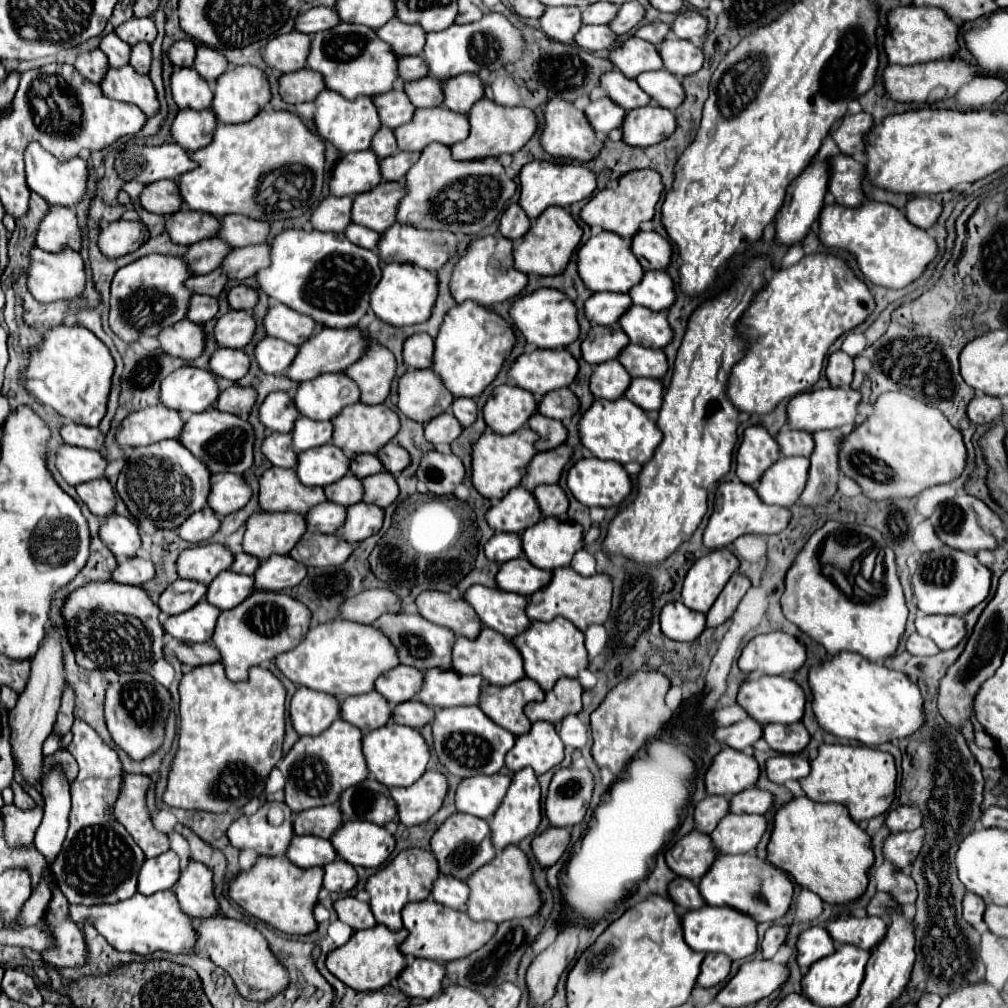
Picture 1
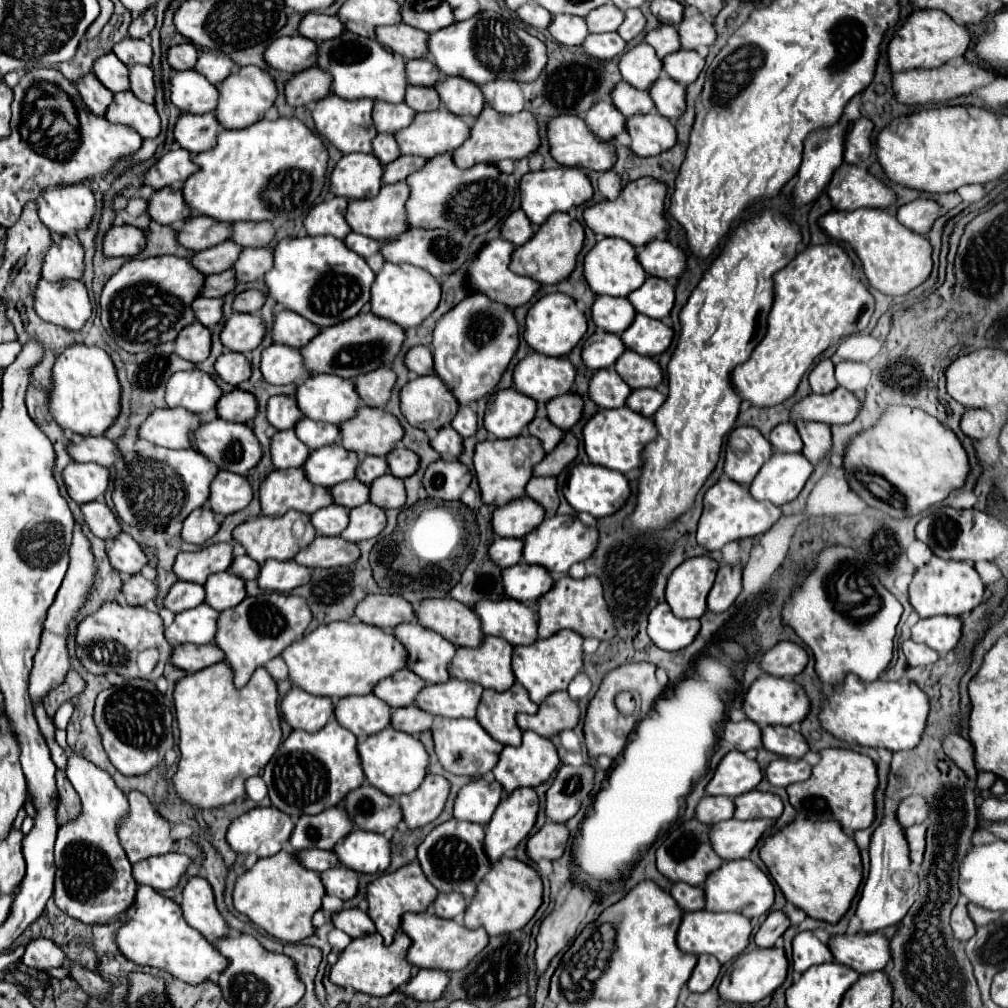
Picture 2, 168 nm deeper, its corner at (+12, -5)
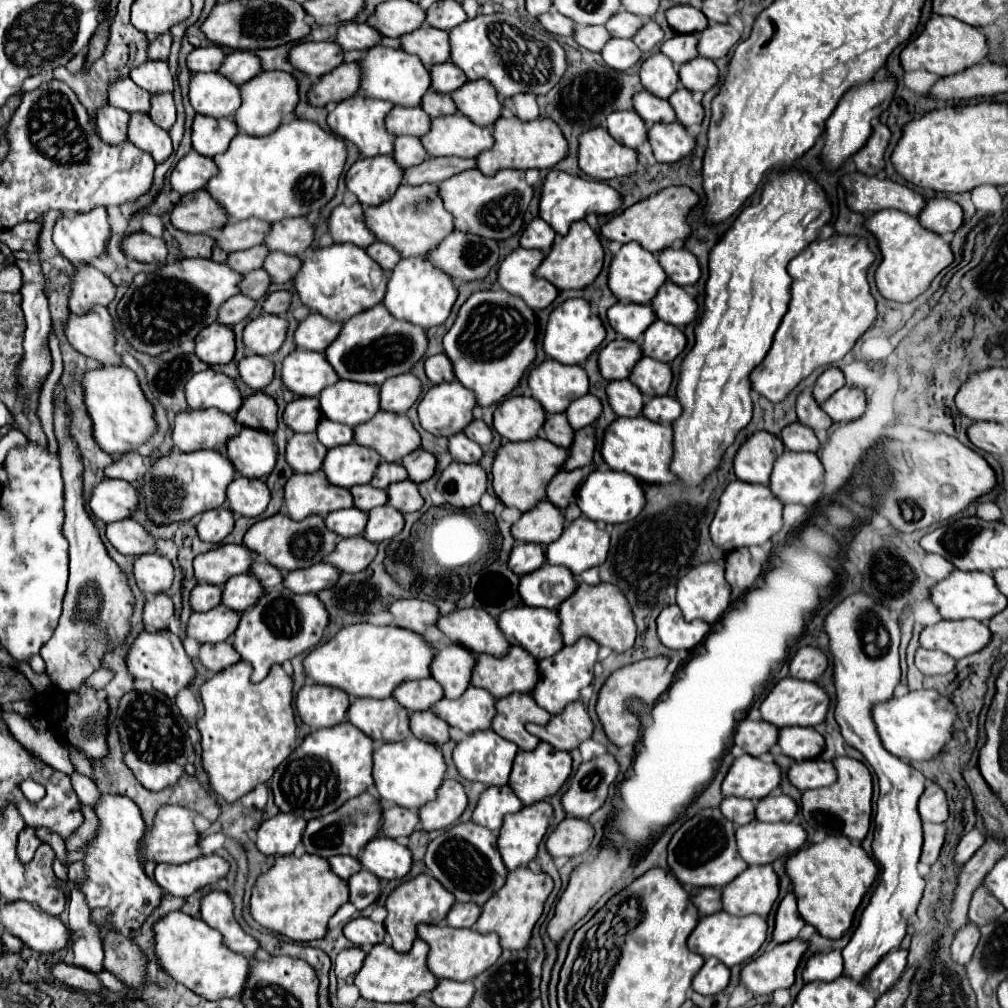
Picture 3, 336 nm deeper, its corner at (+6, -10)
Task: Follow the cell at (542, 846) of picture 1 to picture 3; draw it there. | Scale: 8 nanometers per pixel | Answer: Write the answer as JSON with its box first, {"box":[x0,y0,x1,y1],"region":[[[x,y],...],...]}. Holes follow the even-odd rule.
{"box":[546,816,594,858],"region":[[[566,816],[556,830],[546,838],[546,852],[552,858],[558,856],[578,856],[584,854],[592,842],[594,830],[586,820],[576,820],[572,816]]]}

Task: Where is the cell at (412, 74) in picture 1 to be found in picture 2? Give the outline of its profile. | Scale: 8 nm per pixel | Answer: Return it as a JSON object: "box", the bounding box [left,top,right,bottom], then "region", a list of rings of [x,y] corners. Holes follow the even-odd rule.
{"box":[406,59,442,87],"region":[[[428,59],[408,61],[406,73],[408,73],[408,81],[412,85],[426,85],[426,87],[434,87],[442,77],[442,75],[438,75],[438,67],[434,67]]]}

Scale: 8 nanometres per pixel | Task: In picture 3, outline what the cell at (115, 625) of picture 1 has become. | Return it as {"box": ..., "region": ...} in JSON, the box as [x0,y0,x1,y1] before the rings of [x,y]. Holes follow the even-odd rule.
{"box":[126,630,194,698],"region":[[[142,630],[138,634],[138,642],[140,644],[130,646],[130,652],[126,656],[126,666],[128,666],[128,672],[132,674],[132,678],[150,680],[156,690],[164,692],[170,698],[174,698],[180,688],[184,688],[192,682],[194,666],[192,666],[192,660],[186,656],[182,640],[178,636],[174,636],[168,630],[156,630],[156,632]]]}

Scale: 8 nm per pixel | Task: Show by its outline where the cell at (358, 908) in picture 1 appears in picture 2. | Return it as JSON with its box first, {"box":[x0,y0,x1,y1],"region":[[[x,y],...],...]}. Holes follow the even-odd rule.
{"box":[332,909,376,939],"region":[[[344,909],[344,911],[336,913],[332,917],[332,921],[334,921],[336,929],[342,929],[352,939],[376,933],[376,927],[374,927],[372,919],[364,911],[360,911],[360,909]]]}

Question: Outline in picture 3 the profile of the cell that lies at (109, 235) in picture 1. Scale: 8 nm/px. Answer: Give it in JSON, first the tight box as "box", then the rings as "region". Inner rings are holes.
{"box":[120,232,168,262],"region":[[[146,232],[126,234],[120,242],[122,252],[138,262],[166,262],[168,248],[162,238],[154,238]]]}

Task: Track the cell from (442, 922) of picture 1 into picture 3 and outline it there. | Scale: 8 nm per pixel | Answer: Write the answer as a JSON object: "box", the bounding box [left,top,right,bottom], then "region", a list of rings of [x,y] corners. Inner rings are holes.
{"box":[416,924,502,982],"region":[[[420,924],[416,930],[418,930],[418,938],[422,938],[430,946],[426,962],[436,978],[450,978],[458,982],[472,980],[474,976],[490,968],[502,952],[496,934],[480,934],[474,928],[456,930],[440,924]]]}

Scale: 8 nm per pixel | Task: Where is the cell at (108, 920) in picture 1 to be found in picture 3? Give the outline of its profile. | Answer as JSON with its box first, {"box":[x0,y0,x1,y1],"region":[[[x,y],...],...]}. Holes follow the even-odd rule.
{"box":[154,910,250,1000],"region":[[[180,910],[168,912],[164,918],[156,920],[154,932],[154,956],[164,972],[168,972],[176,982],[184,984],[192,992],[206,1000],[222,1000],[240,996],[240,988],[248,976],[250,958],[234,954],[222,944],[220,932],[206,926],[200,918],[192,918]]]}

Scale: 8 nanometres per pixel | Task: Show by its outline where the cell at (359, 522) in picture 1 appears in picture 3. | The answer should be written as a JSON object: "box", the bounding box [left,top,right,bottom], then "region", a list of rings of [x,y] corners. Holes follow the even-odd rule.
{"box":[364,504,404,544],"region":[[[388,504],[378,506],[374,510],[370,510],[368,514],[368,524],[364,530],[364,538],[372,540],[374,544],[394,538],[396,534],[400,534],[404,526],[404,518],[400,512],[396,512],[396,508],[390,508]]]}

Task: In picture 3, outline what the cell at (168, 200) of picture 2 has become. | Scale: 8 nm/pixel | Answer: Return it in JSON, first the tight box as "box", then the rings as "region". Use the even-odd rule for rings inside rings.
{"box":[168,190,228,234],"region":[[[196,190],[184,194],[178,204],[168,212],[170,222],[174,228],[182,232],[204,234],[222,228],[228,222],[228,216],[220,212],[220,206],[204,194],[204,190]]]}

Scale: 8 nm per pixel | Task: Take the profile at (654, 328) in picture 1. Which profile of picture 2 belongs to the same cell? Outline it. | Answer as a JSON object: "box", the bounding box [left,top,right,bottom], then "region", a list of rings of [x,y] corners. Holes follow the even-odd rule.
{"box":[622,315,674,357],"region":[[[636,315],[634,323],[622,333],[622,341],[628,349],[646,355],[658,357],[662,355],[674,339],[672,327],[664,325],[660,319],[650,319],[646,315]]]}

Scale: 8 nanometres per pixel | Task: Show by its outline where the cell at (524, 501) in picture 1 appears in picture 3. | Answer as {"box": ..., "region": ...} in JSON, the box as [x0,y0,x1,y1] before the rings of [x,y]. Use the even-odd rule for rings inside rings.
{"box":[512,500,564,544],"region":[[[540,500],[532,510],[524,512],[522,518],[512,524],[512,536],[520,542],[550,544],[564,530],[562,510],[556,510],[548,500]]]}

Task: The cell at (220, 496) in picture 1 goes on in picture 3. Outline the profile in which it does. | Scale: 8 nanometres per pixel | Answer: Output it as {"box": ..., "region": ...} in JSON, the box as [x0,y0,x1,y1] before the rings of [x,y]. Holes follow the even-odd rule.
{"box":[228,476,270,516],"region":[[[238,476],[228,484],[228,508],[238,516],[260,516],[268,502],[270,492],[262,480],[244,480]]]}

